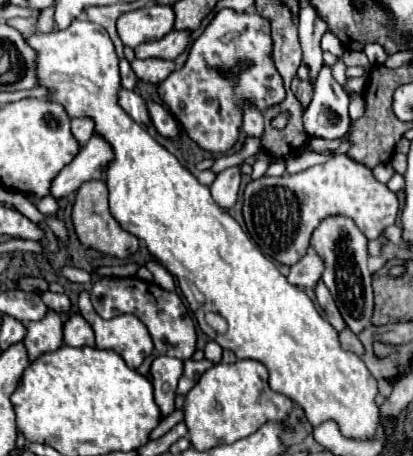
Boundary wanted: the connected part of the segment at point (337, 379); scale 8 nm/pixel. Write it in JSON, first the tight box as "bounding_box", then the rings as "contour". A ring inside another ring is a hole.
{"bounding_box":[26,19,380,439],"contour":[[[74,19],[68,29],[54,29],[50,33],[36,31],[28,35],[26,41],[32,45],[32,49],[36,49],[36,79],[40,87],[48,89],[48,99],[64,105],[72,119],[92,119],[94,133],[110,143],[114,159],[108,163],[104,177],[108,187],[110,213],[122,225],[122,229],[146,243],[150,255],[156,261],[176,275],[180,291],[194,311],[200,329],[206,335],[210,333],[204,321],[206,311],[220,313],[228,323],[228,331],[224,335],[216,335],[214,341],[222,349],[234,351],[238,359],[256,359],[264,363],[270,373],[270,387],[296,401],[314,427],[334,419],[340,425],[342,435],[352,439],[370,439],[380,425],[380,411],[374,403],[374,397],[378,395],[376,379],[358,355],[340,347],[338,331],[332,329],[332,325],[318,313],[310,297],[300,287],[290,285],[278,267],[266,259],[258,245],[242,231],[242,227],[222,207],[216,205],[210,189],[198,183],[198,179],[172,153],[168,153],[118,105],[118,57],[106,29],[88,19]],[[196,293],[204,295],[204,305],[198,303]]]}

